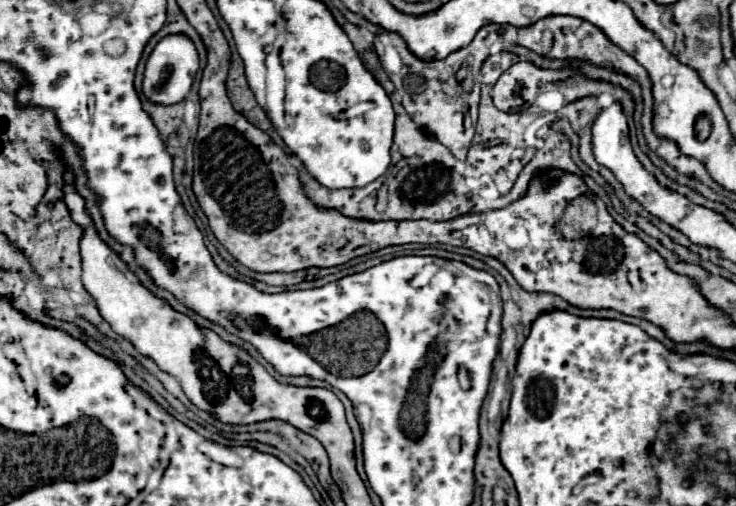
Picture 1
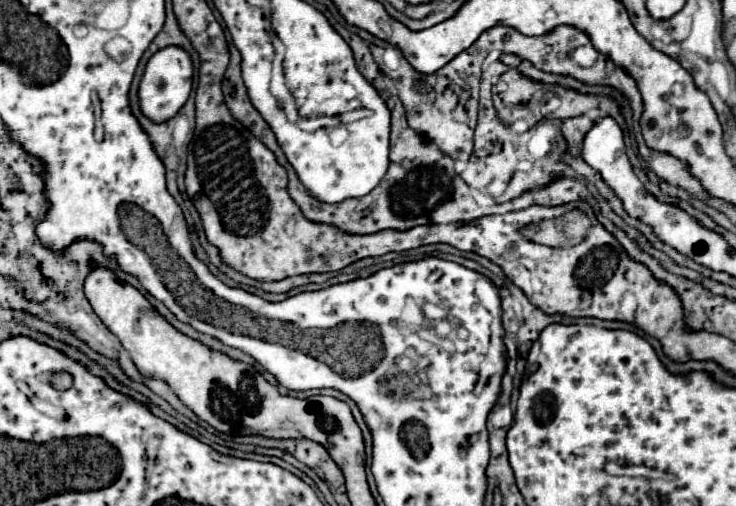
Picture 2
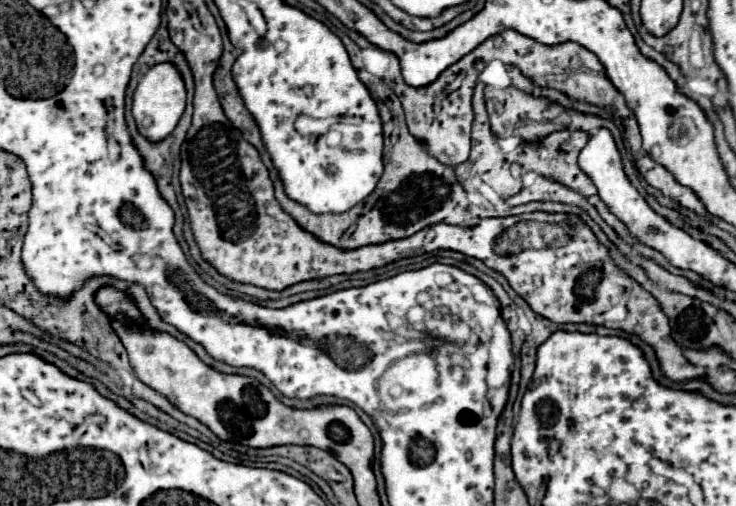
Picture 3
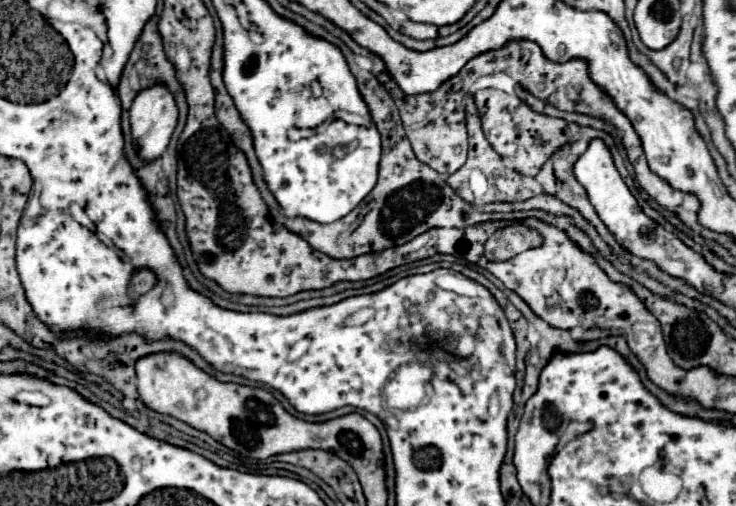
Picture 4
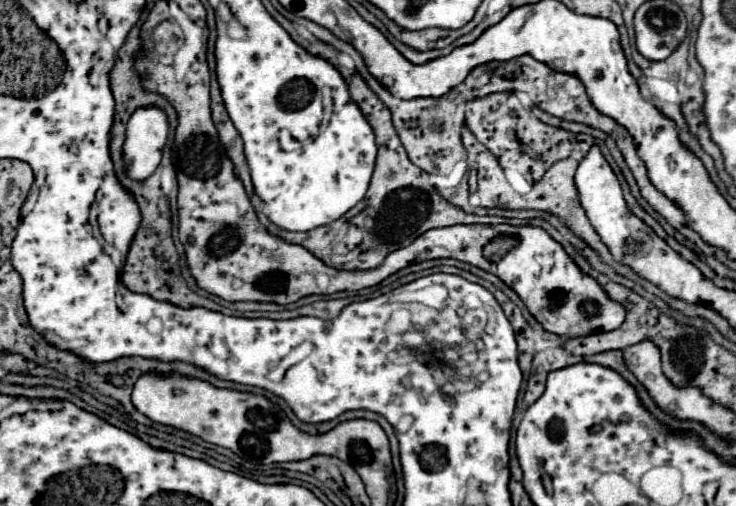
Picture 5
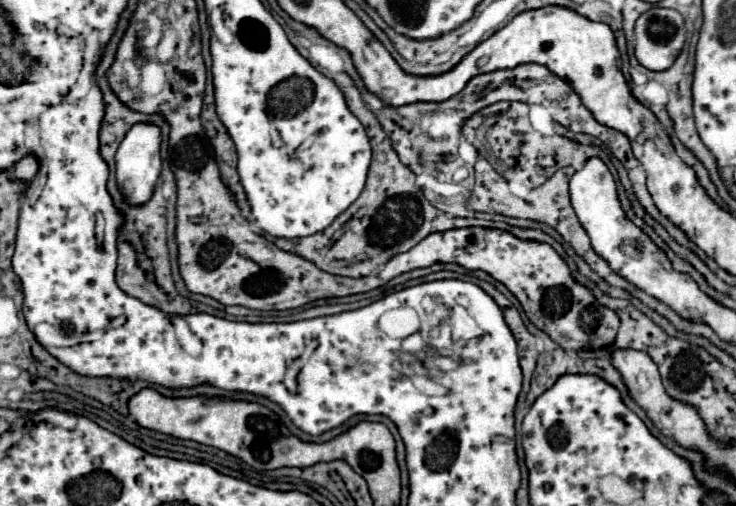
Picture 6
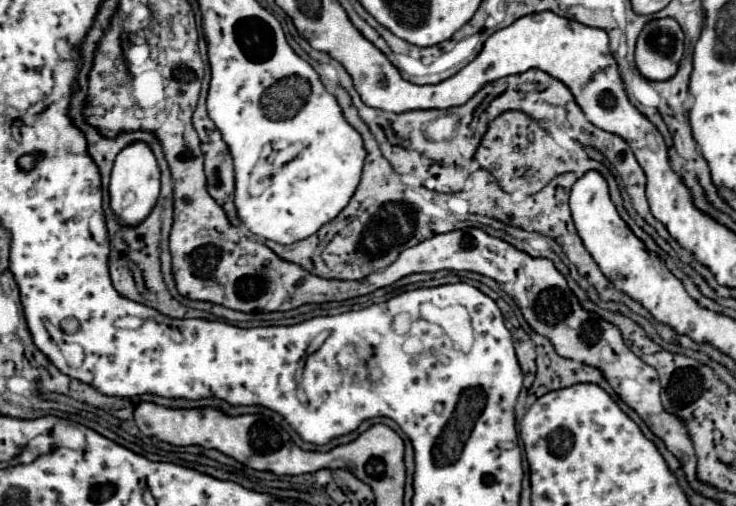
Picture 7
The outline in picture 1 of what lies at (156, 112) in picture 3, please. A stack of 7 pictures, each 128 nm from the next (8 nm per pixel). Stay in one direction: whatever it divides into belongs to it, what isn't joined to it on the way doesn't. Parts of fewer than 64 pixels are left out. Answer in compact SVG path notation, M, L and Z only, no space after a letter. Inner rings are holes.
M166 36L156 44L152 54L148 56L146 70L144 70L144 82L142 82L142 92L144 96L154 102L154 104L176 104L186 98L186 94L192 88L194 74L198 72L198 52L188 40L188 36Z

